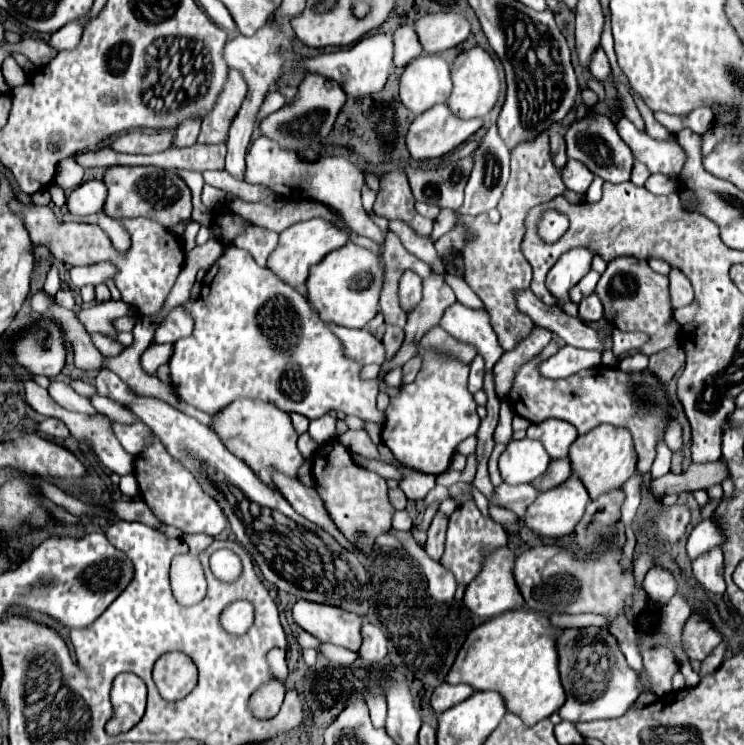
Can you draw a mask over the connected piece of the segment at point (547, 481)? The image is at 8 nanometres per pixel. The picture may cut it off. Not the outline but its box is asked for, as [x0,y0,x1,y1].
[532,458,570,492]

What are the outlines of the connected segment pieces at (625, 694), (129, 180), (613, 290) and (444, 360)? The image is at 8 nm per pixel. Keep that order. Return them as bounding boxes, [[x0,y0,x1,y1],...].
[[556,628,640,722],[102,166,192,228],[596,256,678,356],[382,348,480,476]]

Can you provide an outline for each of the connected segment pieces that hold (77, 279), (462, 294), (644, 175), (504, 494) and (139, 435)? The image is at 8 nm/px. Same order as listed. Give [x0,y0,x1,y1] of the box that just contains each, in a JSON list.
[[70,262,116,288],[444,272,484,308],[630,162,650,184],[490,484,540,520],[112,420,153,456]]

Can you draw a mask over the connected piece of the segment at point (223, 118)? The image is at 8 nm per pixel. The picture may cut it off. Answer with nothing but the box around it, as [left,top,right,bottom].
[198,70,248,144]

